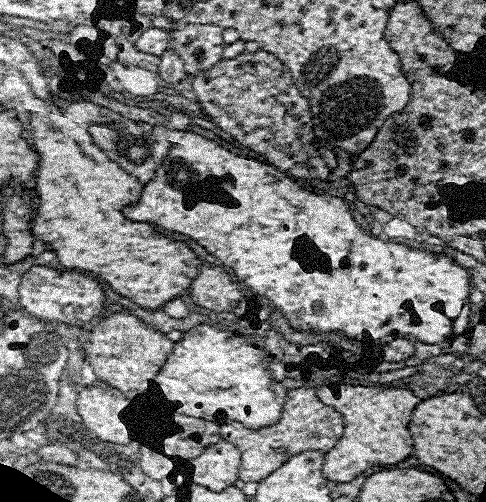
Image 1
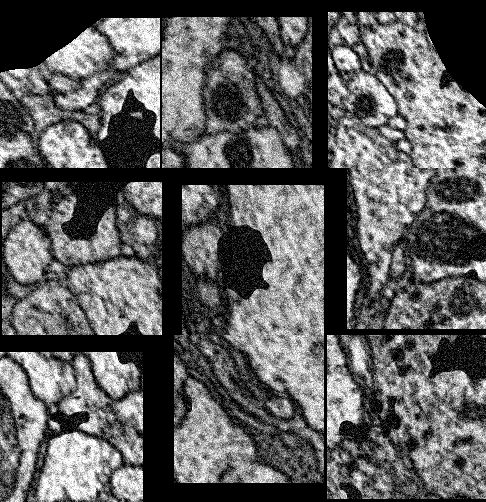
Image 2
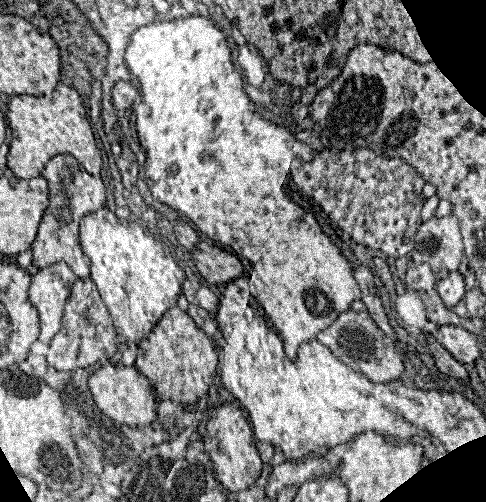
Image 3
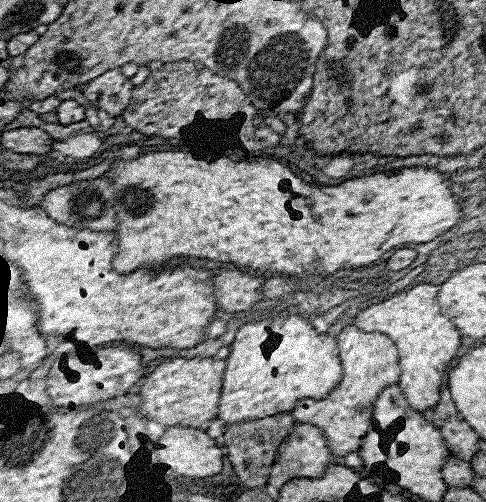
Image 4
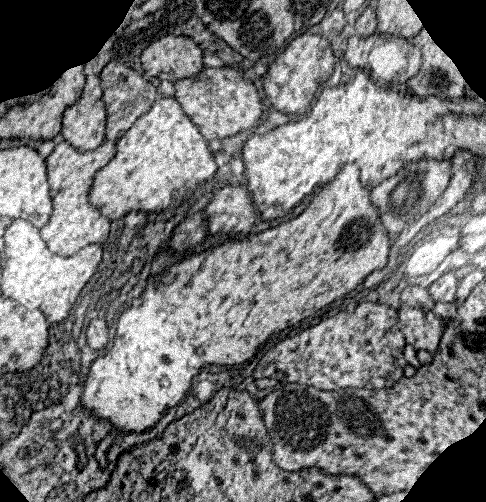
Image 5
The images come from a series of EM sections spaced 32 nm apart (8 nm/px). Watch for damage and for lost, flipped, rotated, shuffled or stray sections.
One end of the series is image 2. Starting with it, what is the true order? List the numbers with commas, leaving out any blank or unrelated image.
2, 3, 1, 4, 5

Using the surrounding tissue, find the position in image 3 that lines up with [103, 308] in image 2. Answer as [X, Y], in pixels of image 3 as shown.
[121, 291]

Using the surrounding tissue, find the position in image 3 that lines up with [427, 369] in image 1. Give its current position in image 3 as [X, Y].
[96, 71]

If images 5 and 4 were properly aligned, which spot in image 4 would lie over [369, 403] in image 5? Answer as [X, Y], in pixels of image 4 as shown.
[214, 52]

